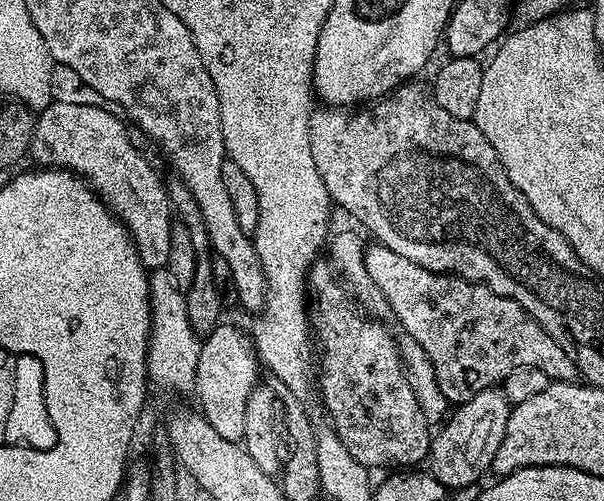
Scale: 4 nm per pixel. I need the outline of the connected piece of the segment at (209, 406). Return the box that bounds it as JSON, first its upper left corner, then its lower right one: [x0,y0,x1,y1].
[192,323,260,442]

